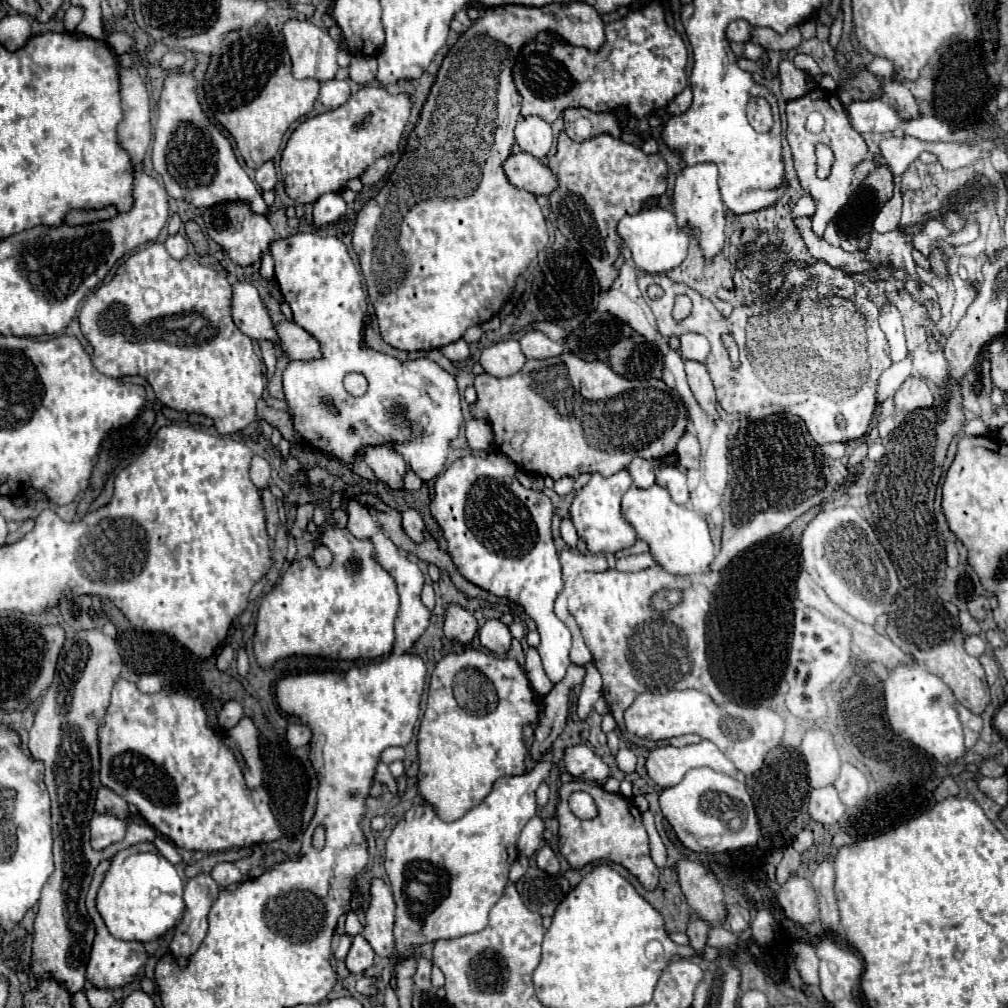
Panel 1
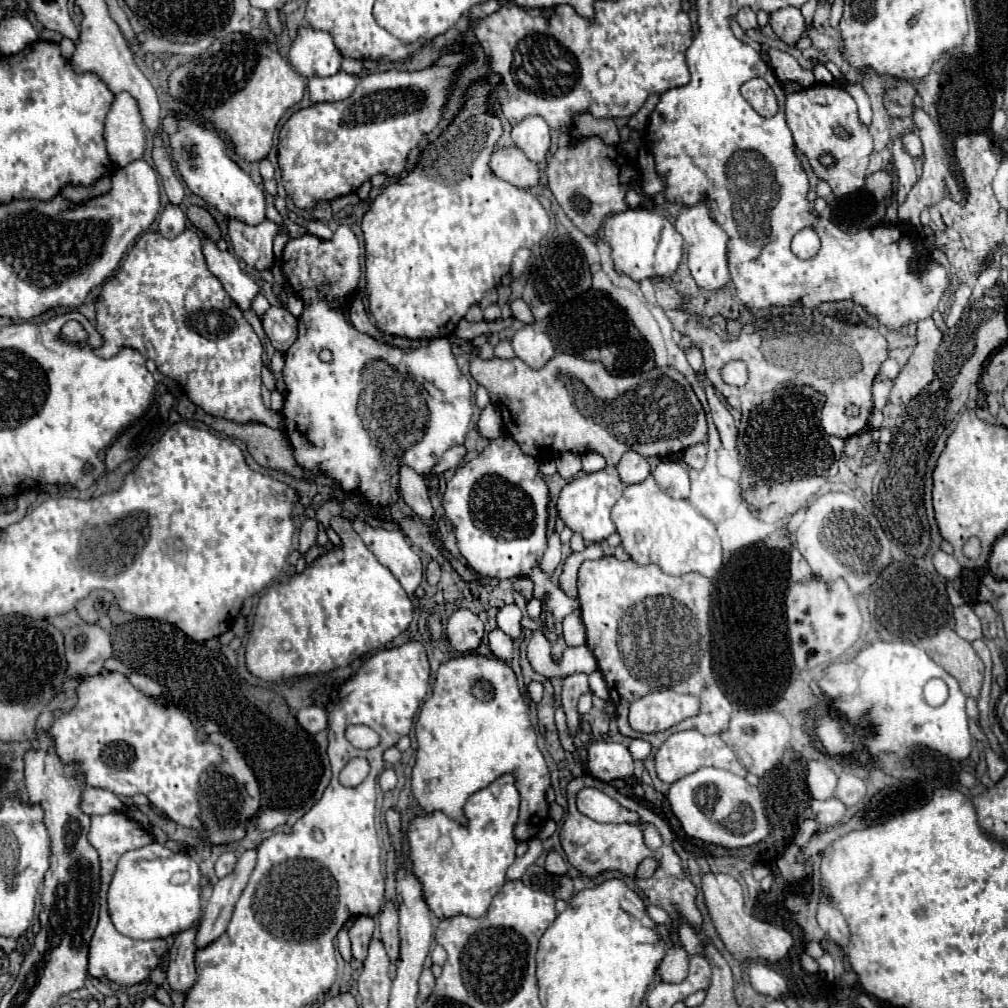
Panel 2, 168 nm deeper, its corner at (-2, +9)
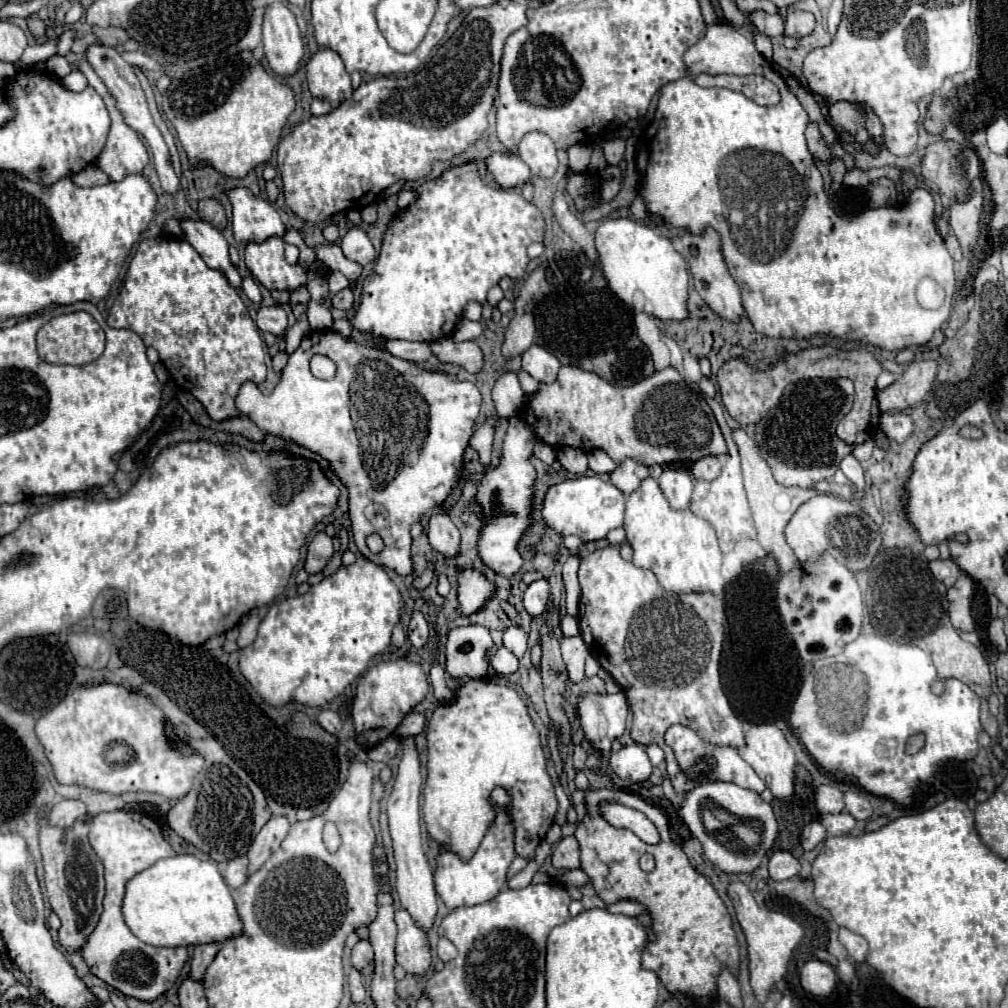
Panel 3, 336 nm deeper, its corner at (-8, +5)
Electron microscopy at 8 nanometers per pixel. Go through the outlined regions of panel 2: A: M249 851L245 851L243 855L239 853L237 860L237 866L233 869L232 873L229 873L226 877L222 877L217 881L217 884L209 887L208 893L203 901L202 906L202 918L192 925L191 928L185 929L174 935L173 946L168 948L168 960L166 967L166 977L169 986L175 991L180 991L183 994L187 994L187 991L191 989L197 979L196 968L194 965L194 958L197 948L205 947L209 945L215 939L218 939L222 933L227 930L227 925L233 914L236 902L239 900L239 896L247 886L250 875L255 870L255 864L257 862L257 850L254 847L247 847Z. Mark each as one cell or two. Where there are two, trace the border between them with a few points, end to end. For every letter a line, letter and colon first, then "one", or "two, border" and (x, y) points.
A: two, border (200, 920), (194, 939), (194, 944), (197, 947)

